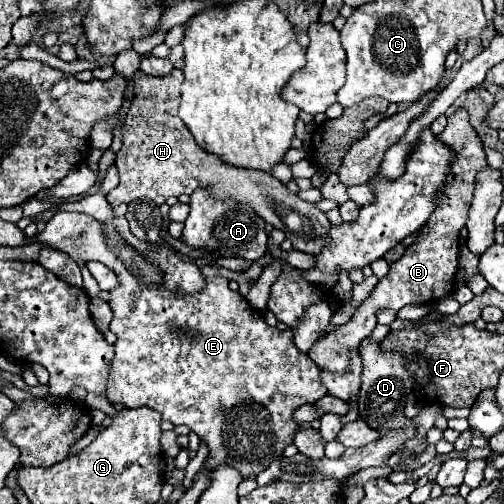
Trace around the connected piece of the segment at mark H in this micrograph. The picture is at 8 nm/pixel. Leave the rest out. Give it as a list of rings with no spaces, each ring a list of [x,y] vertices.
[[[173,68],[167,76],[161,78],[137,70],[133,78],[135,100],[125,120],[123,148],[115,158],[121,182],[107,194],[107,202],[111,208],[143,196],[151,198],[155,204],[163,204],[171,196],[193,194],[193,190],[199,186],[211,186],[215,188],[213,196],[219,200],[231,198],[249,204],[265,222],[283,230],[285,236],[293,242],[295,250],[317,254],[323,246],[329,244],[331,222],[315,204],[309,204],[297,194],[291,194],[285,184],[281,184],[269,172],[233,168],[231,164],[225,164],[219,156],[213,156],[197,146],[189,128],[183,124],[181,118],[177,118],[179,94],[183,84],[181,70]]]

